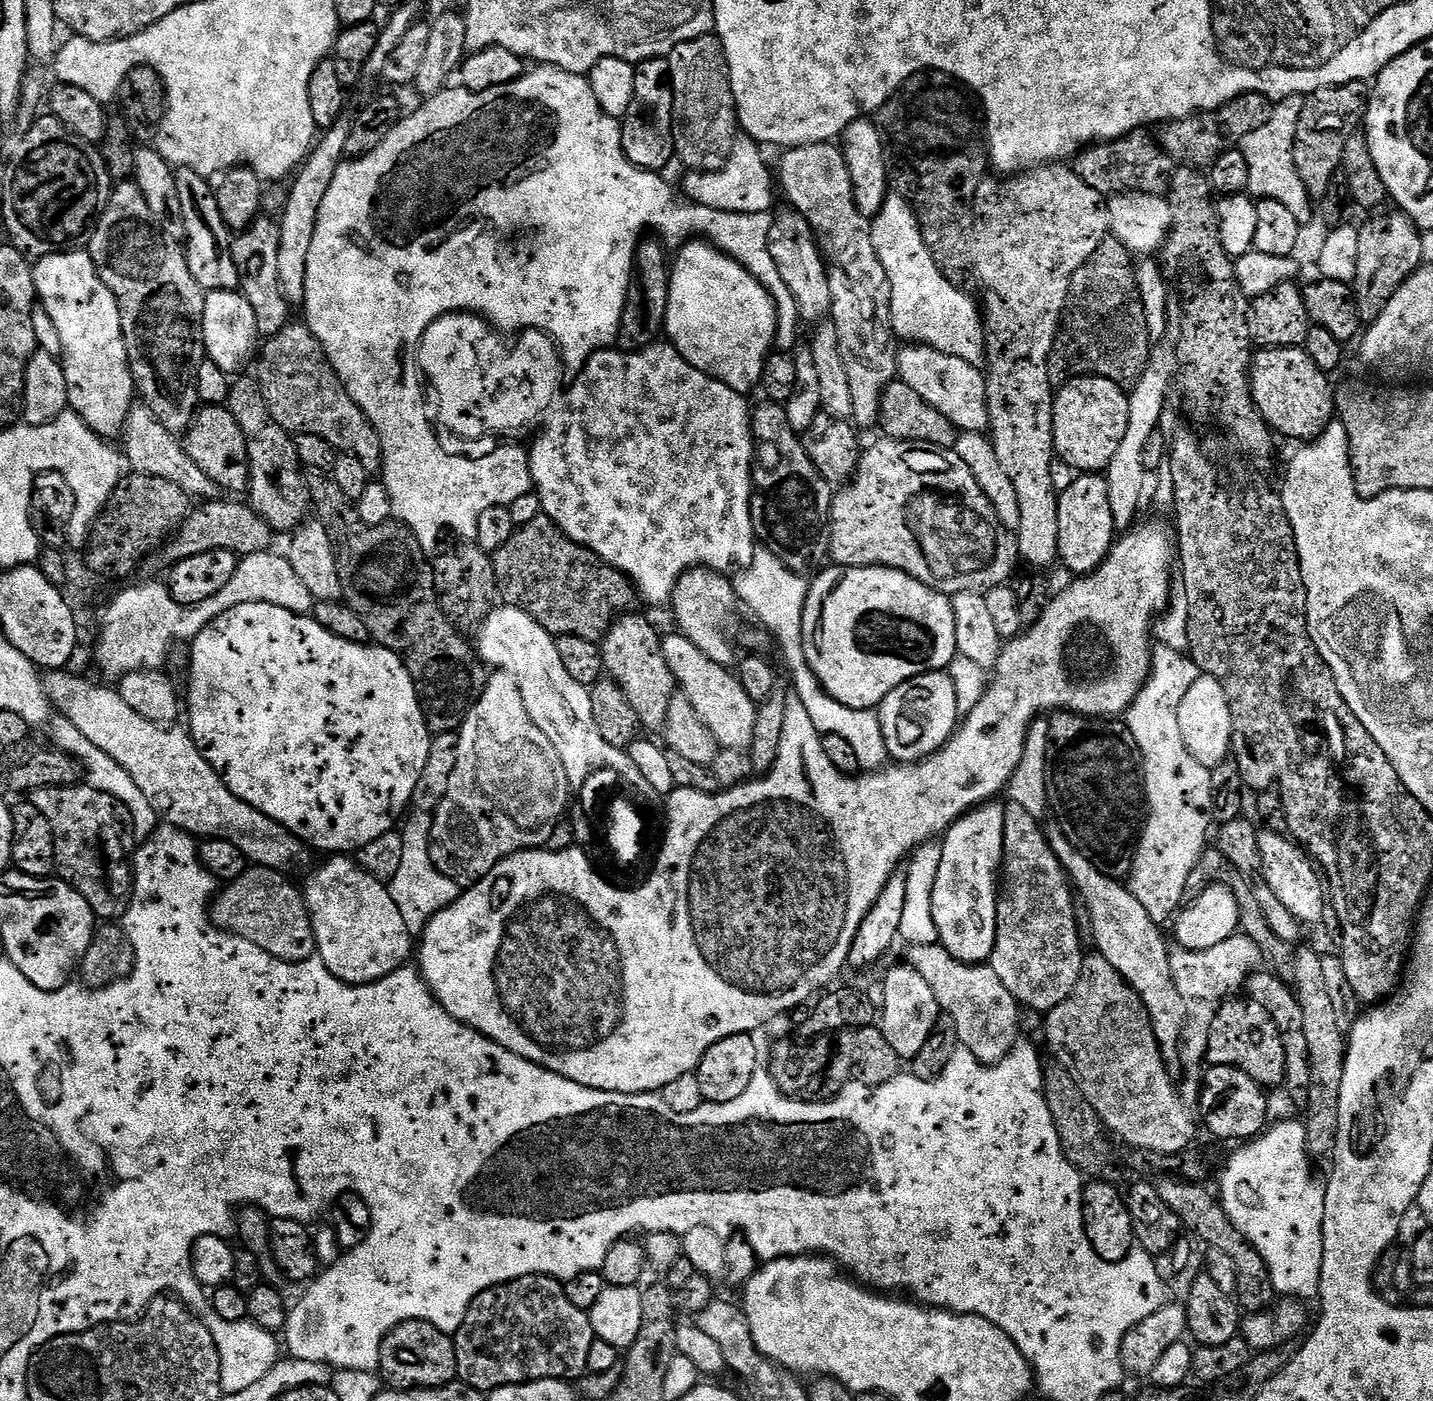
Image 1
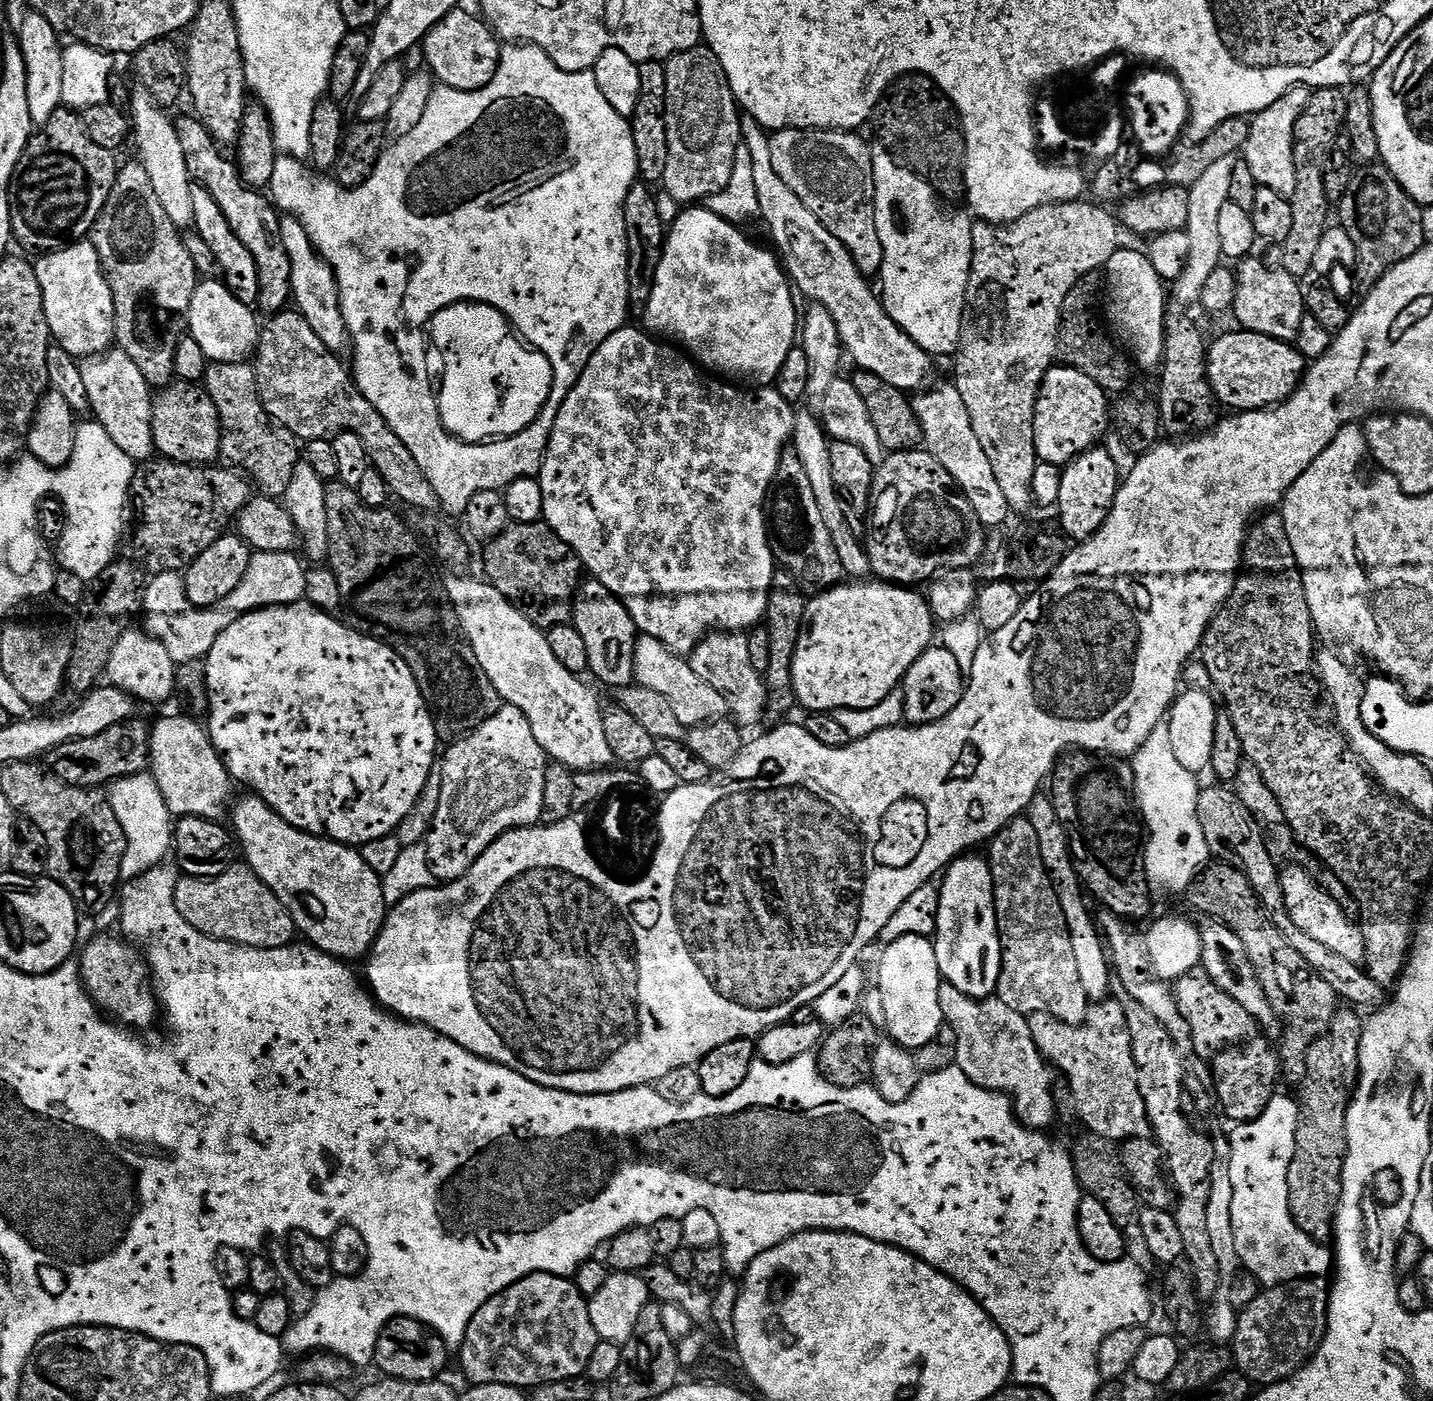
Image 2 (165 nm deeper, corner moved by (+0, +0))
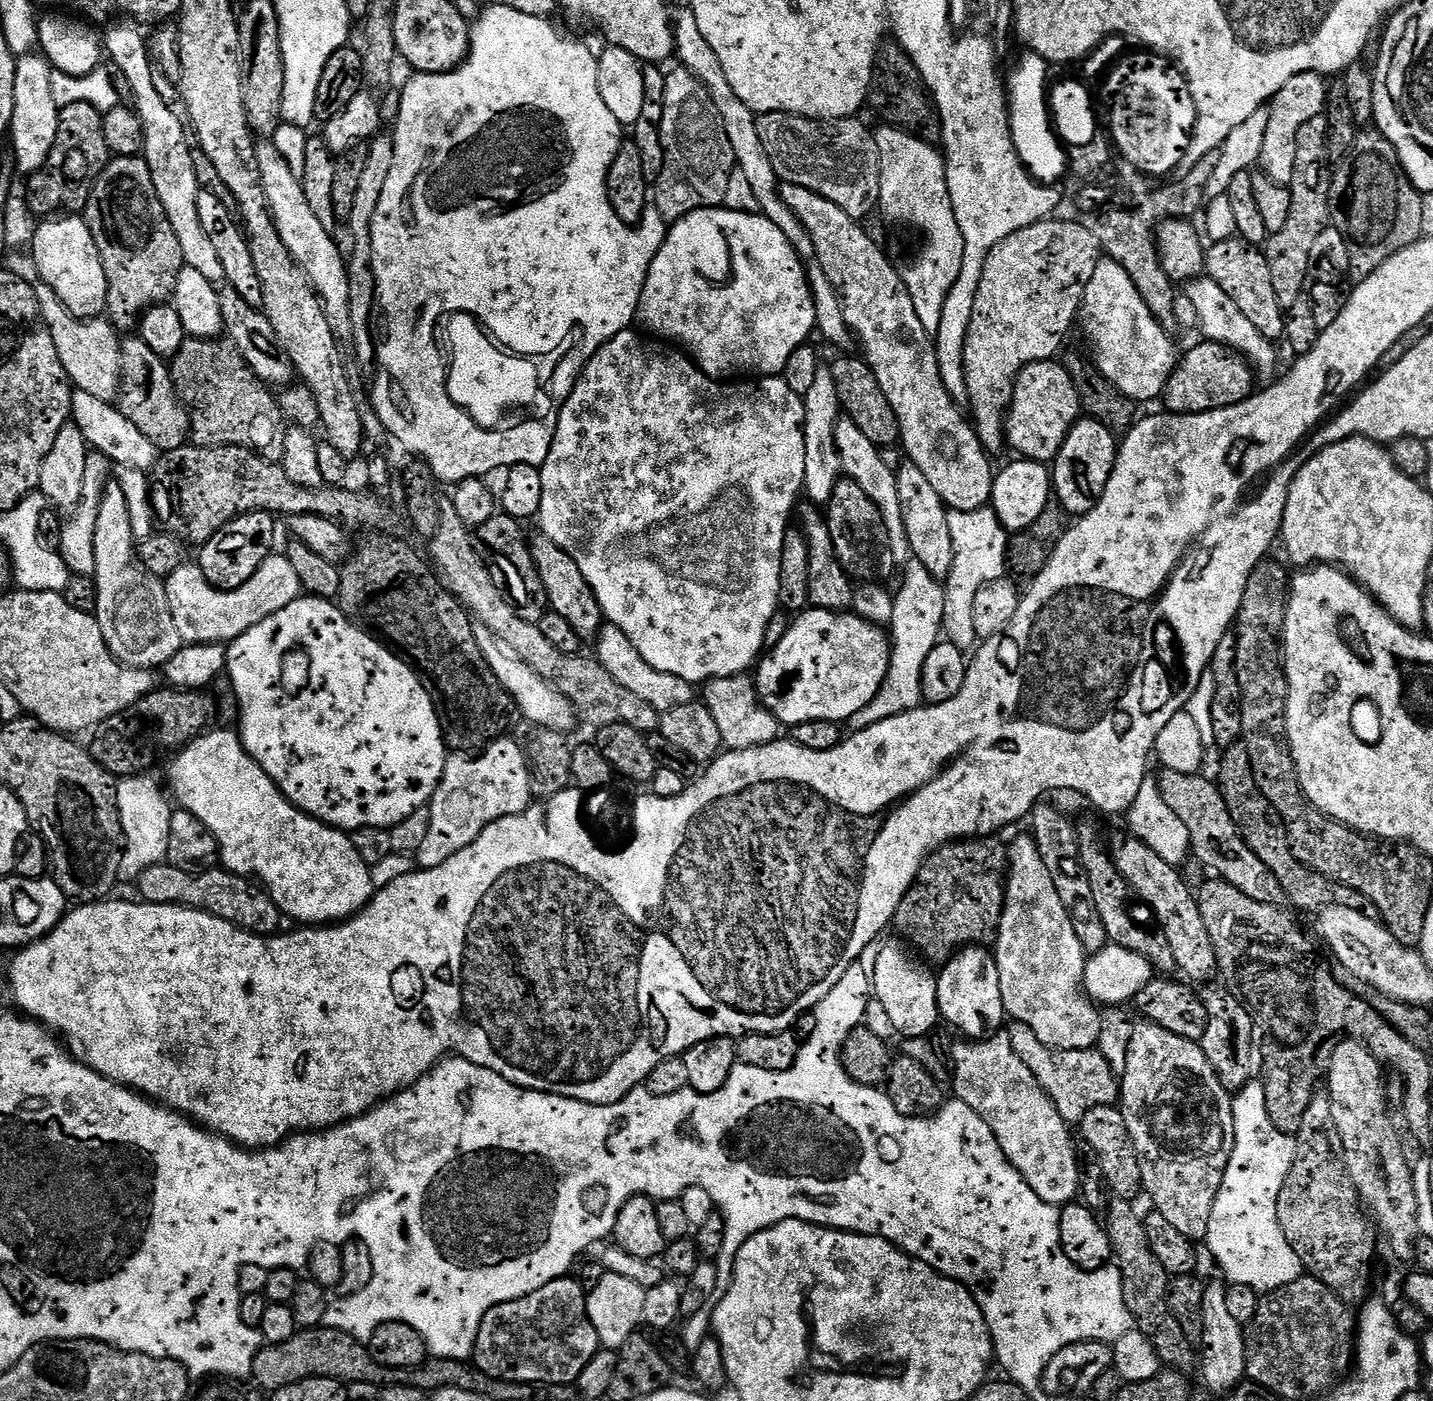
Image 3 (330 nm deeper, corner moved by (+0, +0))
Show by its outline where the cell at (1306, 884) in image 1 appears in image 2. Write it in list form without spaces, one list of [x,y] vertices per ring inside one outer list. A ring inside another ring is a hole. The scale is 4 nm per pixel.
[[[1288,866],[1281,871],[1280,885],[1282,886],[1282,896],[1286,902],[1286,908],[1290,918],[1294,918],[1294,926],[1302,930],[1302,934],[1314,938],[1317,942],[1322,942],[1322,946],[1334,950],[1334,954],[1342,954],[1349,962],[1358,965],[1365,963],[1364,954],[1364,934],[1359,923],[1347,920],[1345,909],[1340,907],[1326,890],[1322,890],[1316,883],[1314,877],[1303,868]]]

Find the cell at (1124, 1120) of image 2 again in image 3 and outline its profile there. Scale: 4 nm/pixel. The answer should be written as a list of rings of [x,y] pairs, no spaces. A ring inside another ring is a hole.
[[[1015,1022],[1007,1025],[1006,1034],[1018,1058],[1022,1058],[1026,1066],[1030,1066],[1030,1070],[1044,1088],[1044,1092],[1056,1103],[1056,1109],[1062,1114],[1064,1120],[1075,1121],[1094,1108],[1101,1108],[1107,1104],[1115,1105],[1119,1101],[1118,1074],[1096,1048],[1058,1052],[1055,1048],[1047,1048],[1042,1042],[1038,1042],[1038,1034],[1034,1034],[1030,1026]]]

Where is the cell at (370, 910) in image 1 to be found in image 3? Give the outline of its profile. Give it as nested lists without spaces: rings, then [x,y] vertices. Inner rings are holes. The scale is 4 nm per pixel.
[[[209,730],[191,740],[175,753],[168,768],[168,784],[175,803],[194,814],[220,843],[220,864],[229,872],[245,878],[257,876],[266,886],[277,908],[285,917],[300,920],[304,926],[331,926],[352,919],[372,901],[372,869],[358,854],[351,835],[308,816],[295,808],[282,794],[270,774],[252,757],[235,731]]]

